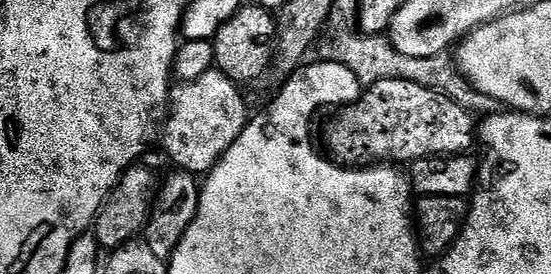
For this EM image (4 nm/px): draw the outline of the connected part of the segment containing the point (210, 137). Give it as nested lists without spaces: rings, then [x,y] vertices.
[[[211,70],[200,75],[200,78],[196,78],[194,81],[188,81],[186,83],[178,82],[173,85],[170,89],[170,95],[168,97],[168,109],[170,113],[166,116],[166,125],[162,128],[162,148],[166,151],[168,159],[174,163],[175,169],[184,172],[193,172],[195,174],[209,174],[213,168],[220,162],[220,158],[225,152],[229,150],[231,146],[236,142],[236,138],[240,138],[240,134],[245,130],[248,123],[248,115],[246,116],[246,100],[241,96],[239,85],[235,84],[234,81],[229,80],[228,77],[217,70]]]

